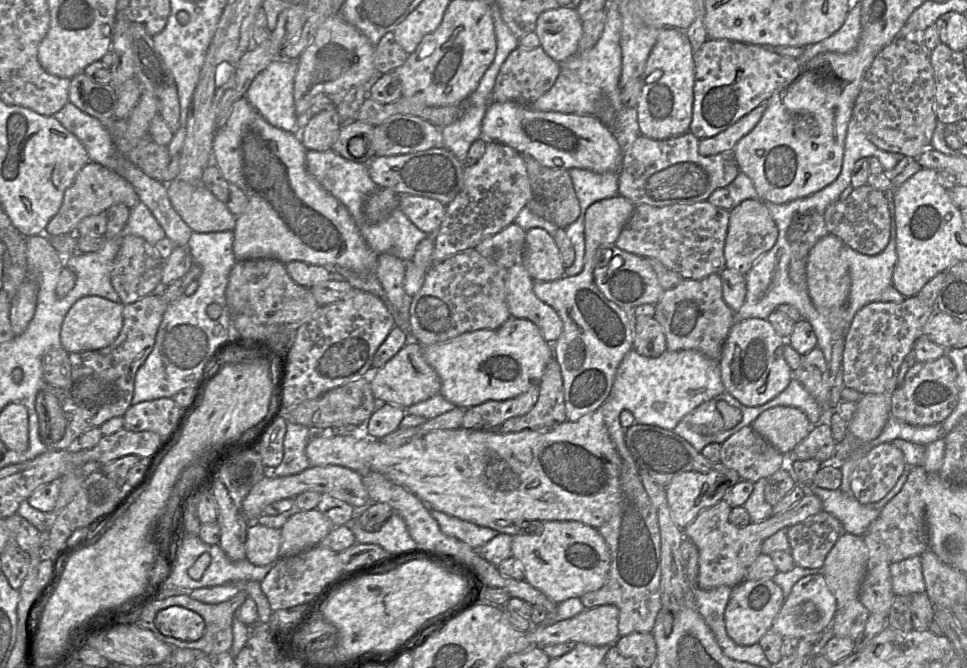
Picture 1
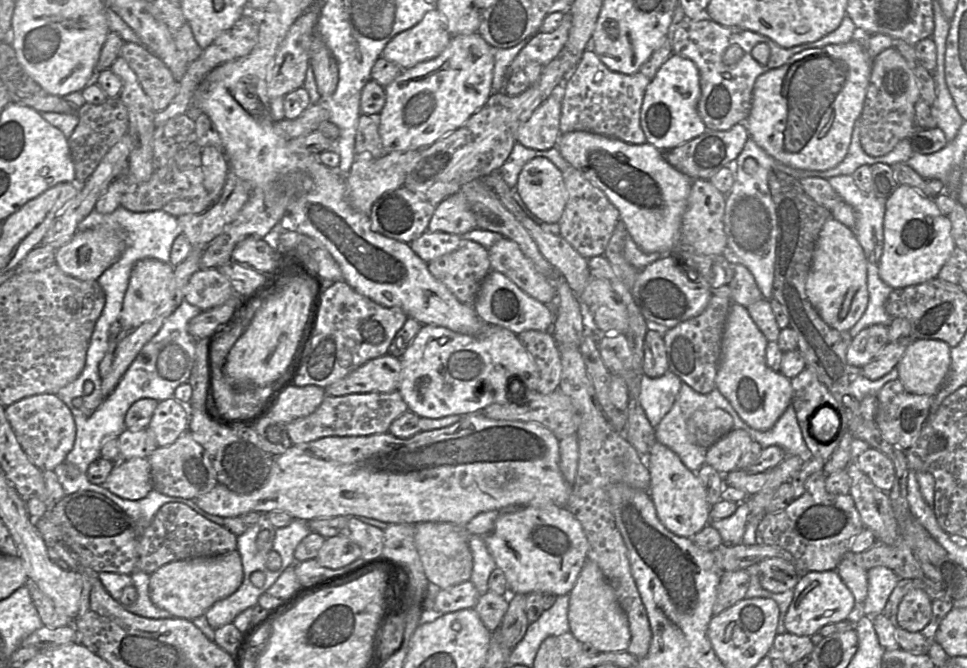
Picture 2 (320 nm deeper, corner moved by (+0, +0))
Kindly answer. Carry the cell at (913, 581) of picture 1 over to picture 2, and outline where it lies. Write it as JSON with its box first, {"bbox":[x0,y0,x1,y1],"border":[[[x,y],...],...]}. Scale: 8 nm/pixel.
{"bbox":[863,566,900,617],"border":[[[877,566],[867,571],[868,593],[864,602],[863,615],[875,617],[881,614],[900,578],[884,566]]]}

